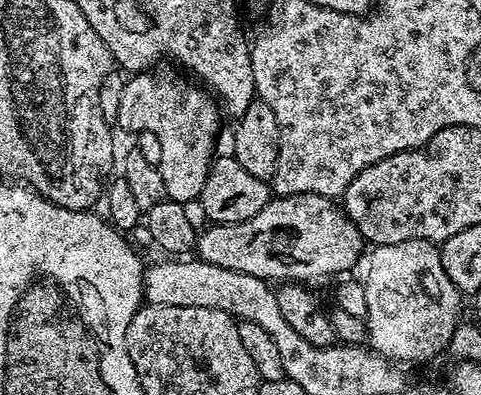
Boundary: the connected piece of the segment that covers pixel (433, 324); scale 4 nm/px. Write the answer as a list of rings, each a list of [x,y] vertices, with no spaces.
[[[404,241],[376,246],[372,252],[369,266],[363,274],[367,291],[367,315],[364,321],[368,329],[368,348],[380,357],[388,357],[394,363],[429,361],[441,352],[444,354],[459,323],[457,312],[461,309],[463,297],[451,283],[451,279],[447,279],[447,271],[443,271],[440,248],[431,241]]]

